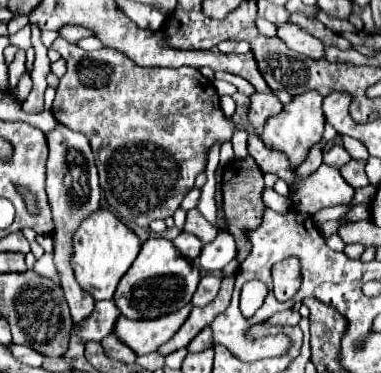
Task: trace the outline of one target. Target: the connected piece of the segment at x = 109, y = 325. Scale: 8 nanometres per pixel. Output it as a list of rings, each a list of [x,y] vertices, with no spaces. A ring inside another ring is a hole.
[[[98,301],[94,317],[90,317],[90,321],[84,321],[82,325],[74,325],[74,333],[84,341],[102,341],[114,331],[120,317],[122,313],[114,301]]]

